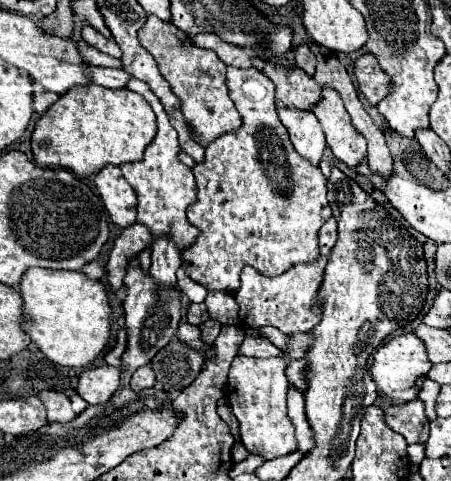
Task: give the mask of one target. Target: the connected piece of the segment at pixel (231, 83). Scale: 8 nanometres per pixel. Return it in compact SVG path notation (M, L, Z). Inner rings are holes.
M227 66L229 96L239 110L243 124L239 130L219 136L207 146L205 160L193 168L197 180L197 200L187 208L187 220L199 228L199 238L181 254L187 276L201 282L211 292L235 292L239 274L245 266L253 266L259 274L275 278L299 262L313 262L319 256L319 228L333 216L327 202L327 178L299 156L289 140L285 126L275 112L275 86L257 68Z

